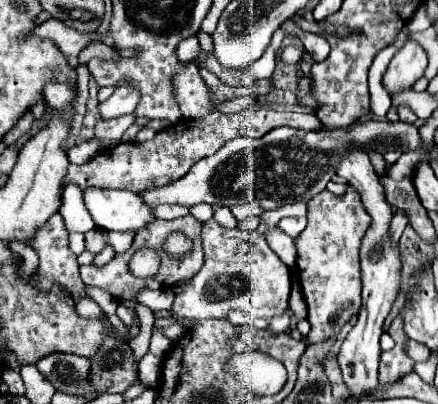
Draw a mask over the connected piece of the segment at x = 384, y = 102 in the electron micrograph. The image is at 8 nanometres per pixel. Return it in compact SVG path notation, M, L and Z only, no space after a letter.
M403 30L399 32L397 40L395 40L391 46L383 48L383 50L375 56L375 60L373 60L371 68L369 68L371 112L373 112L375 116L385 116L385 114L389 112L389 108L391 108L391 96L389 96L387 88L383 86L383 74L385 74L385 70L387 70L391 58L393 58L393 54L395 54L395 50L399 48L399 42L403 42Z

